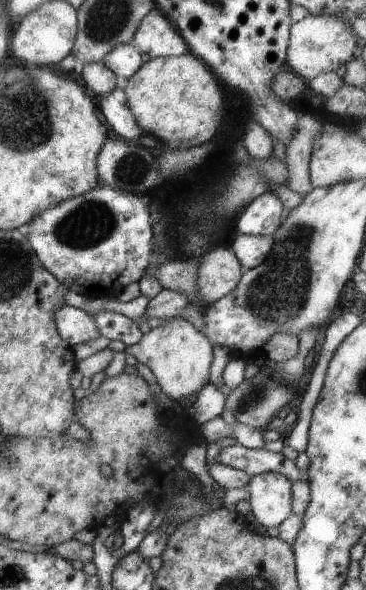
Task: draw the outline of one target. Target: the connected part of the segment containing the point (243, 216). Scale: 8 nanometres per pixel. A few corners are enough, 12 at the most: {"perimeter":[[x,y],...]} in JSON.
{"perimeter":[[273,191],[236,215],[237,234],[270,235],[283,209]]}

